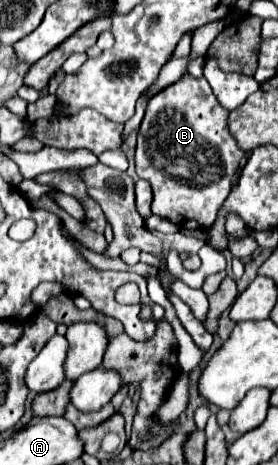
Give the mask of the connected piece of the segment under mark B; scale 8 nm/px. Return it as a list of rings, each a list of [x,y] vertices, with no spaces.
[[[184,72],[174,84],[150,98],[146,116],[138,130],[134,160],[138,178],[150,182],[154,192],[152,214],[160,214],[162,218],[168,218],[176,222],[176,226],[188,230],[204,230],[214,224],[218,208],[230,192],[232,178],[240,166],[240,158],[244,156],[244,152],[240,152],[236,140],[228,132],[228,114],[230,112],[218,104],[212,88],[208,86],[208,80],[204,76],[194,78],[190,72]]]

